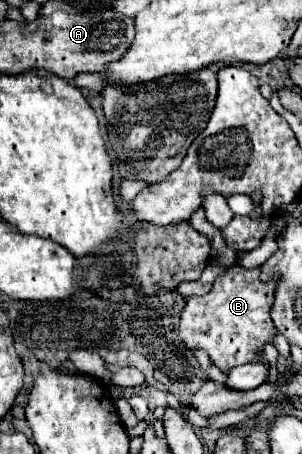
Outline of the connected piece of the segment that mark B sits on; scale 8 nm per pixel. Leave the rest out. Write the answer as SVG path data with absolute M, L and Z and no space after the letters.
M232 266L224 276L216 278L206 296L190 296L186 300L186 308L180 316L180 338L190 350L204 348L212 362L224 372L246 362L264 362L258 354L266 342L272 342L276 332L270 318L274 288L276 280L268 284L260 282L260 268L246 270Z

